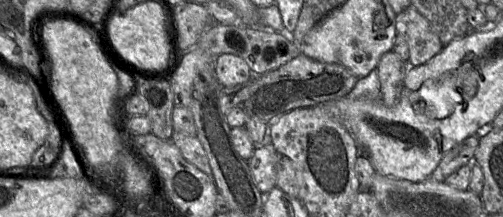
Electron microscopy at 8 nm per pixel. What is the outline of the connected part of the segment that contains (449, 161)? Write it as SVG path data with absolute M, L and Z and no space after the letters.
M483 133L478 136L470 136L450 149L443 156L431 177L437 181L445 181L450 174L460 167L471 165Z

